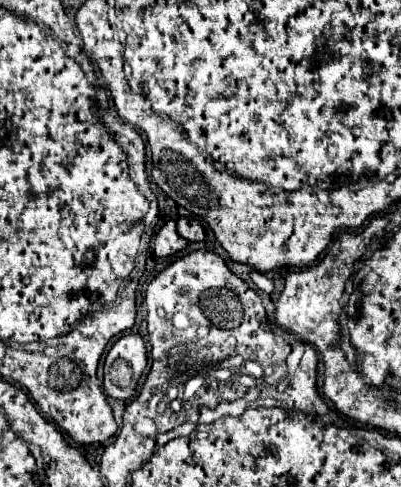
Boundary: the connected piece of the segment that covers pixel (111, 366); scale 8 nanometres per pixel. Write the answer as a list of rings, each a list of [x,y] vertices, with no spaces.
[[[139,334],[119,338],[105,358],[105,394],[115,400],[131,398],[145,366],[147,350],[143,338]]]

